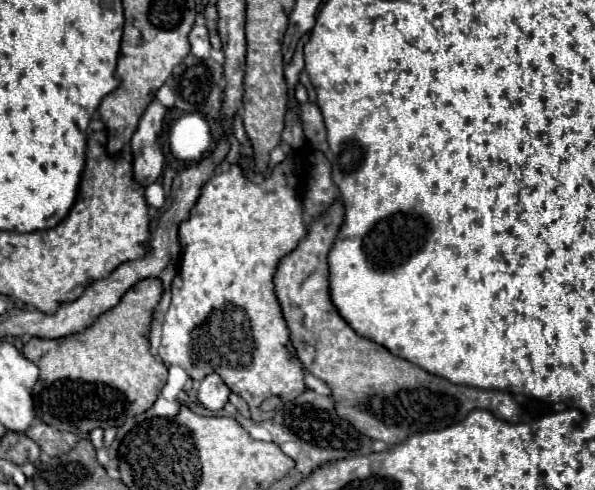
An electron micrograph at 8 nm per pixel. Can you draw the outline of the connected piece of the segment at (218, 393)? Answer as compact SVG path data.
M210 374L202 380L200 390L198 390L198 400L208 408L208 410L222 410L228 402L230 390L222 382L218 374Z

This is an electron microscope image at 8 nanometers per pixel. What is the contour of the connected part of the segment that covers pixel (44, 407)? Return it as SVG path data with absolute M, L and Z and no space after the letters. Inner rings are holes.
M146 278L146 280L138 282L138 284L134 284L134 288L130 288L130 290L124 294L124 298L120 300L118 306L114 306L112 310L108 310L106 314L102 314L102 316L100 316L90 328L86 328L84 332L72 334L72 336L66 336L66 338L58 338L58 340L32 338L32 340L28 340L28 342L24 344L24 350L22 350L24 356L40 368L40 378L38 378L38 382L36 382L36 386L34 386L34 404L36 404L38 416L40 416L46 424L50 424L50 426L54 426L54 428L58 428L58 430L62 430L62 432L74 432L74 434L84 432L84 434L86 434L86 432L90 432L90 430L94 430L94 428L120 426L120 420L128 418L130 414L136 416L136 414L142 414L142 412L146 412L146 410L152 408L152 404L156 402L156 398L158 398L158 394L160 394L160 390L164 388L166 378L168 378L168 368L164 366L164 362L156 360L156 358L150 354L150 340L148 340L148 336L146 336L146 334L150 332L152 314L154 314L154 310L156 310L156 306L158 306L160 298L162 298L162 282L160 282L158 278Z

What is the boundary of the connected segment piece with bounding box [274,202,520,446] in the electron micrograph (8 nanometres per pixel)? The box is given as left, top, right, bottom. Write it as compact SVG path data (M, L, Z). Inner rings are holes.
M334 202L308 228L308 236L296 250L282 258L274 276L274 290L290 328L292 346L306 372L324 380L332 388L338 416L350 420L358 432L372 440L388 442L390 446L402 444L402 440L408 440L414 432L454 426L476 408L492 410L498 418L508 422L520 422L520 406L514 402L512 394L452 384L446 378L438 378L420 366L390 354L380 344L358 336L344 322L328 294L328 252L334 246L342 222L344 208L340 202Z

